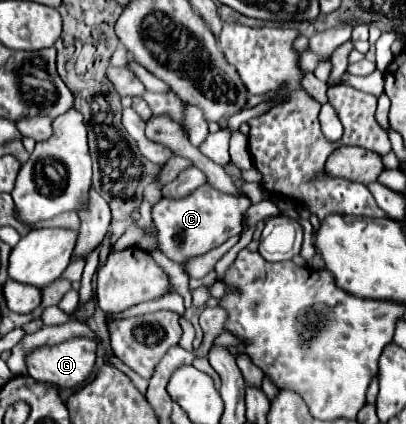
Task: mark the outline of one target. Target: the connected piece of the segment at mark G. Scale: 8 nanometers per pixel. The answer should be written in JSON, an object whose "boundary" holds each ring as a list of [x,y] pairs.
{"boundary":[[[87,336],[71,338],[71,340],[65,340],[65,342],[55,344],[55,346],[39,346],[33,352],[29,352],[25,358],[27,374],[33,380],[39,380],[45,384],[55,384],[59,390],[75,388],[75,386],[81,386],[85,380],[89,380],[89,376],[93,374],[97,358],[96,351],[97,342],[87,338]]]}

